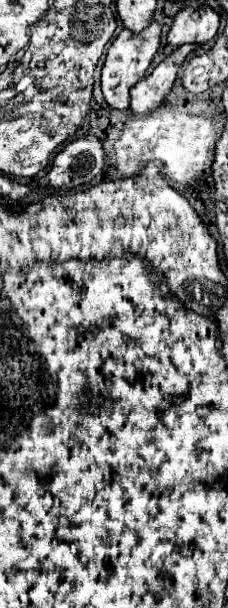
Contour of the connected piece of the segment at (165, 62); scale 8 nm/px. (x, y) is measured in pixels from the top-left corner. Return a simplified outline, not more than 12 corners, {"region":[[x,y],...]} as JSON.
{"region":[[183,44],[131,88],[137,114],[161,106],[193,46]]}

